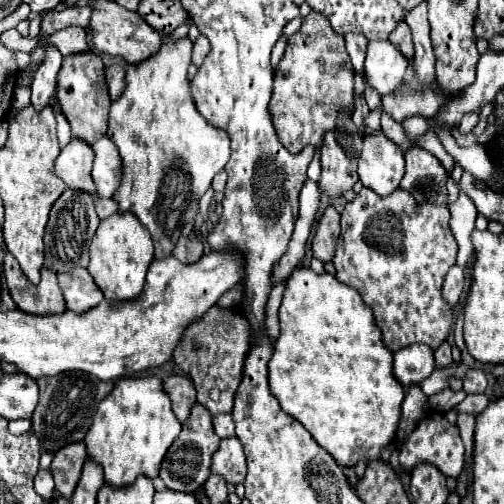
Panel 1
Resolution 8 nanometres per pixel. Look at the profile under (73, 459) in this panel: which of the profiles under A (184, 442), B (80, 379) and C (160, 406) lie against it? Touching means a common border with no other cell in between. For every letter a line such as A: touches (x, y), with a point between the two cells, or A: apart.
A: apart
B: touches (68, 445)
C: touches (86, 449)

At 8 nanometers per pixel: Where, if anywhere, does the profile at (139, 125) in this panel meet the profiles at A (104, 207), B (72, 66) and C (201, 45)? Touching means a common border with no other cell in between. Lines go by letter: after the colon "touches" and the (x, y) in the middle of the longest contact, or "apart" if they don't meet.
A: touches (116, 204)
B: touches (106, 119)
C: touches (191, 53)

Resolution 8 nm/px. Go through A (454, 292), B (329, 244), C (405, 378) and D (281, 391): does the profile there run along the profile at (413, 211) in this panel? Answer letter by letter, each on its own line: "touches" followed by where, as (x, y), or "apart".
A: touches (441, 288)
B: touches (338, 237)
C: touches (413, 344)
D: touches (370, 308)

